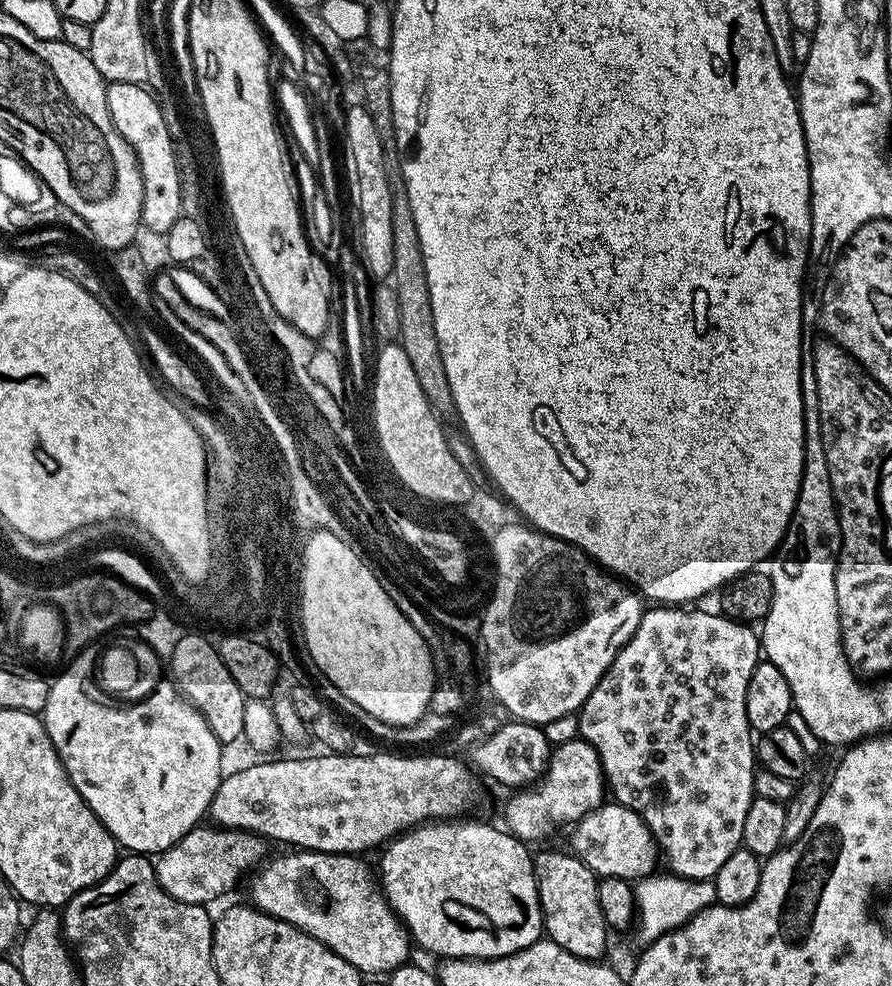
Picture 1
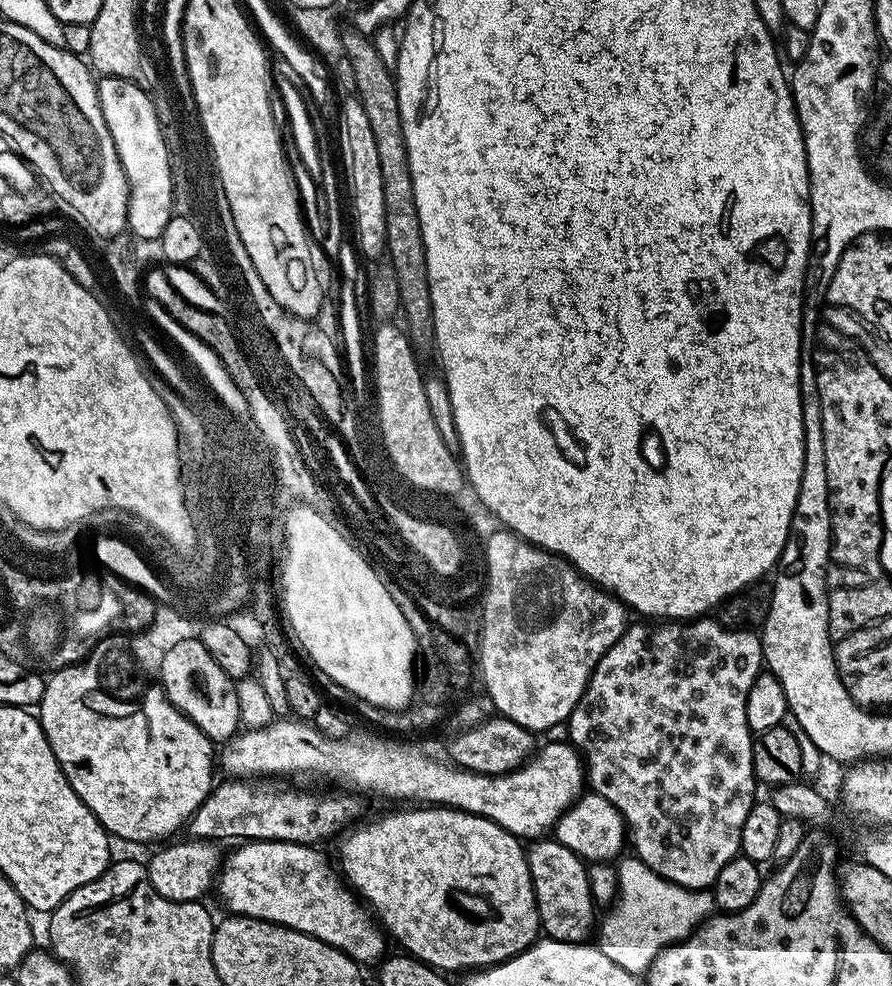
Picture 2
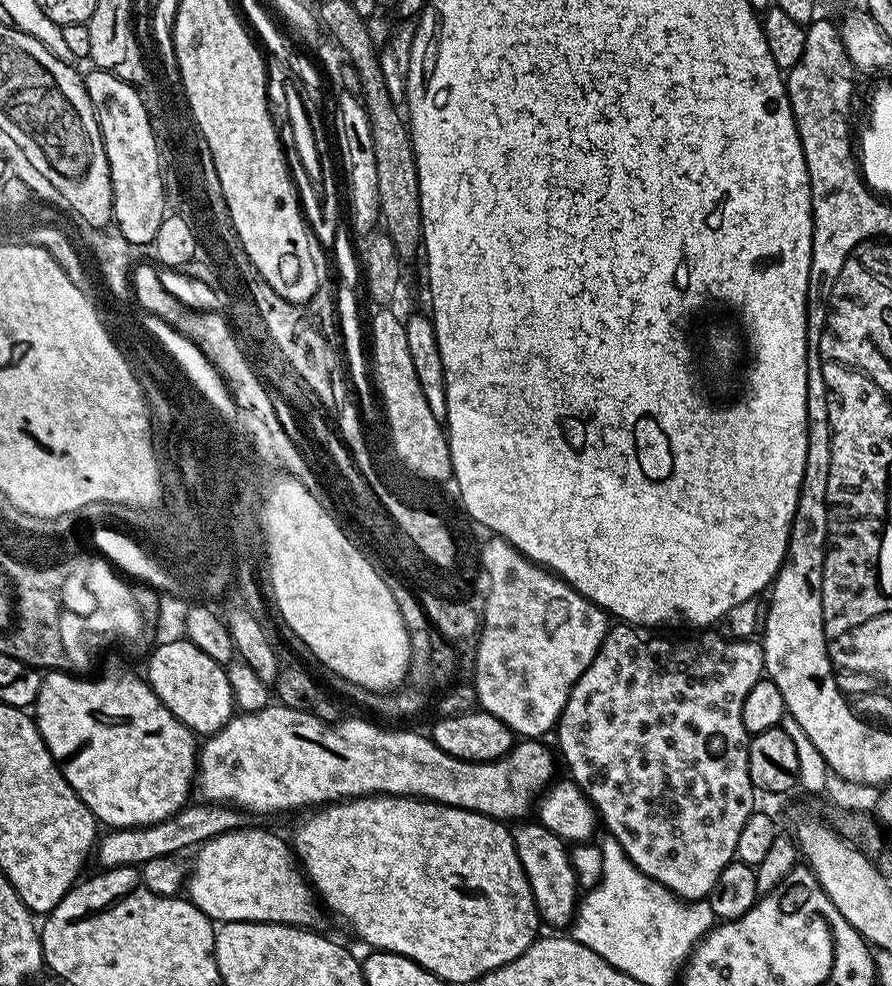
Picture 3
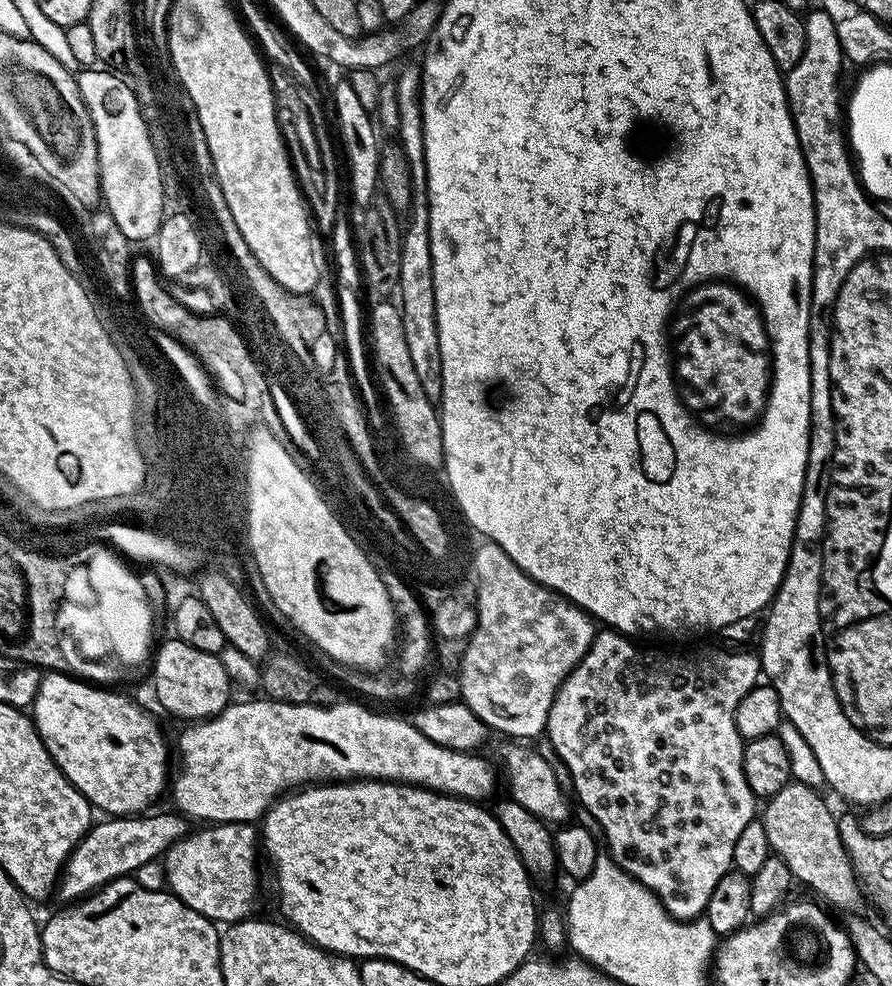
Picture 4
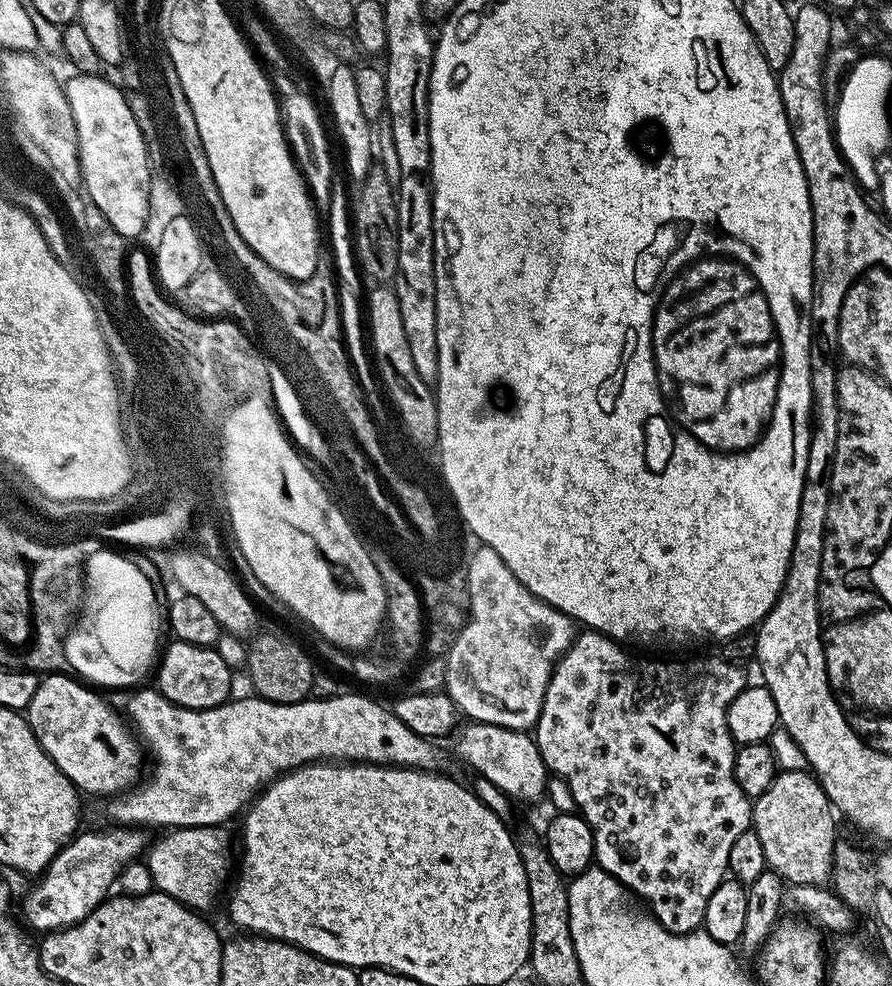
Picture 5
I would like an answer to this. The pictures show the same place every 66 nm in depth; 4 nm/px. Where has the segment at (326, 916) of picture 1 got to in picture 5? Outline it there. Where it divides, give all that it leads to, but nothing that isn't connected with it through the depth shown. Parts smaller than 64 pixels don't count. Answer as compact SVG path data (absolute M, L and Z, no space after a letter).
M223 827L214 828L174 828L163 833L161 840L153 839L146 852L146 863L150 884L157 892L165 892L180 904L193 910L208 908L220 896L224 883L228 880L228 871L234 868L234 852L228 849L228 836Z

